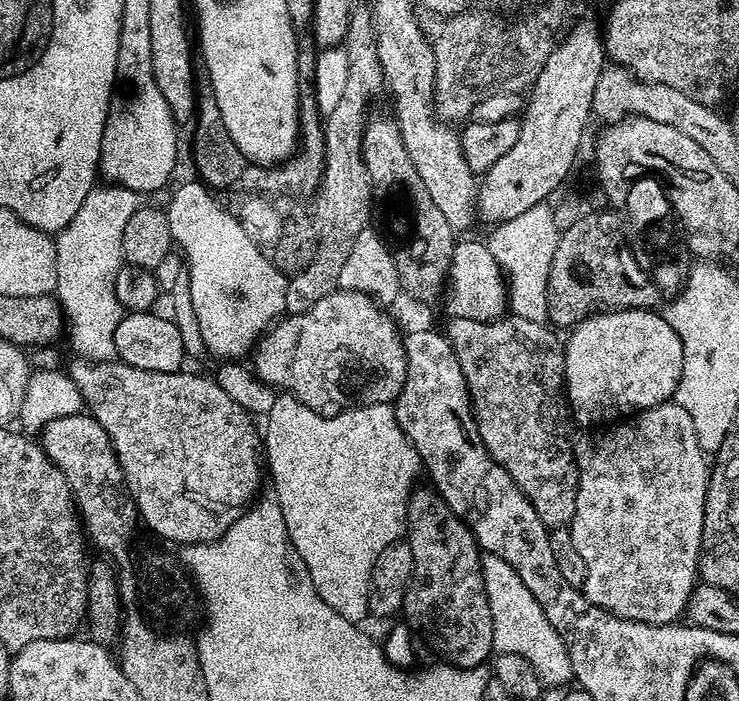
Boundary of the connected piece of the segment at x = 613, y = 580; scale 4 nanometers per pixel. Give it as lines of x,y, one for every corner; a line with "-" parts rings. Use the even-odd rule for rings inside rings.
669,402
646,408
619,422
609,423
599,430
585,432
588,432
585,436
577,435
574,440
574,459
578,470
578,498
574,502
574,518
570,525
574,546
578,549
582,562
586,562
586,578
582,589
584,597
591,604
596,604
599,608
604,608
624,620
637,620
643,624
671,624
679,621
685,615
688,599
692,597
692,589
698,583
698,565
704,542
704,503
710,475
710,460
698,446
698,434
694,434
694,422
690,414
682,410
682,406

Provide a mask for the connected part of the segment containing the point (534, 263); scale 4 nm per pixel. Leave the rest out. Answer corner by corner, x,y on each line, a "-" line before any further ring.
547,203
534,206
532,212
524,214
516,222
495,225
492,234
486,238
490,254
507,274
506,304
511,315
529,319
532,322
545,323
548,313
544,304
544,280
548,262
554,249
554,226
548,211
552,208

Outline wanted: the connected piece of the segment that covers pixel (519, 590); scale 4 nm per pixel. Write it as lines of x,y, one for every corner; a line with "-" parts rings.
485,555
480,561
486,598
490,602
490,614
494,626
492,643
497,653
518,654
524,656
530,666
538,674
541,685
564,684
573,679
570,654
564,645
564,637
550,626
550,618
542,614
542,606
538,606
534,594
526,590
522,578
502,558

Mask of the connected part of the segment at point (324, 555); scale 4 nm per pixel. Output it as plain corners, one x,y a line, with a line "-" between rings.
290,394
277,395
277,400
268,408
268,425
262,428
262,452
266,457
266,472
272,475
272,488
274,499
282,506
282,518
286,518
286,530
290,534
290,542
296,553
306,562
306,570
310,574
310,582
314,582
314,590
330,606
330,610
338,610
342,618
353,622
360,622
363,616
369,615
368,611
368,583
374,566
374,558
382,554
386,546
390,546
396,540
405,535
408,526
408,499
417,487
416,475
421,475
422,465
420,455
416,447
408,442
408,435
398,426
396,409
392,404
375,404
374,406
362,406
350,408
338,413
336,416
319,416
314,410
310,410
302,402
298,402

